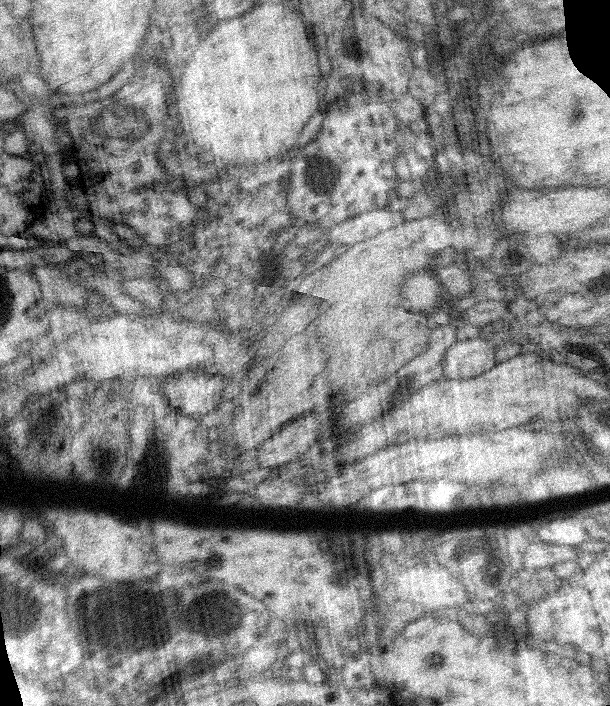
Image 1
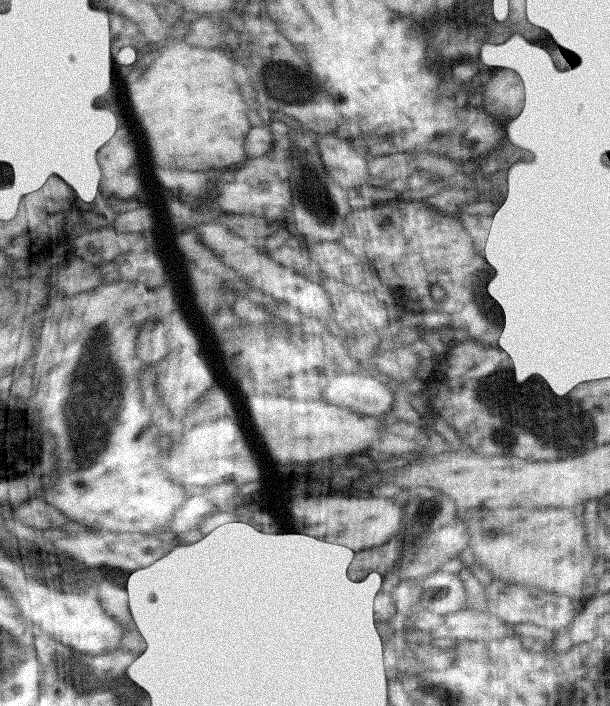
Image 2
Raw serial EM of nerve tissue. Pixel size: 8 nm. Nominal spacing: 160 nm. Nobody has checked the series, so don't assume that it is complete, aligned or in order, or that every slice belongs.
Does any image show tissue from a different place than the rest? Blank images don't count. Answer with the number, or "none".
none

